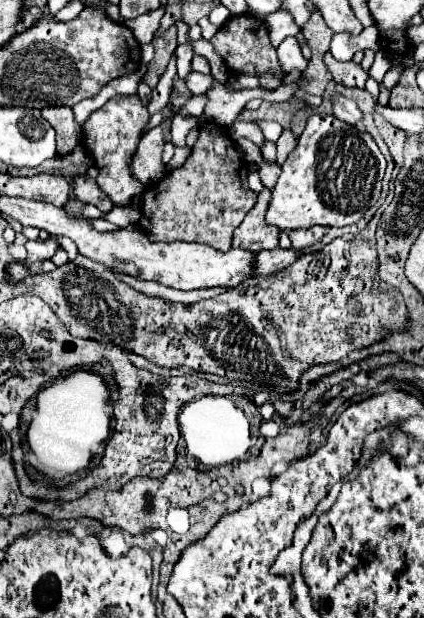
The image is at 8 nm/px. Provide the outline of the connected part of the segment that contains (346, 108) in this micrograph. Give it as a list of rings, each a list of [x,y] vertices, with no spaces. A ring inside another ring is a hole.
[[[336,96],[332,102],[334,102],[334,116],[338,120],[352,124],[352,126],[356,126],[362,120],[362,112],[360,112],[360,108],[356,106],[354,100],[344,98],[344,96]]]

